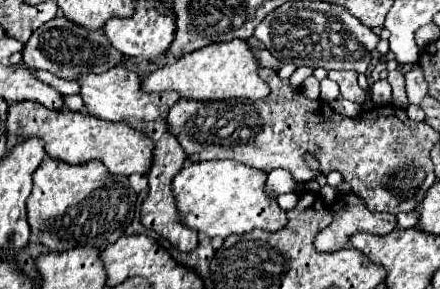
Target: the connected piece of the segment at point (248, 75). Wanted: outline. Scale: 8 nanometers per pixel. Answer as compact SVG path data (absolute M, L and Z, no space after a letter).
M234 39L230 43L214 43L194 53L180 57L178 61L156 69L142 81L146 93L152 91L178 91L186 99L264 99L270 93L270 87L258 75L258 59L254 57L250 43L244 39Z

